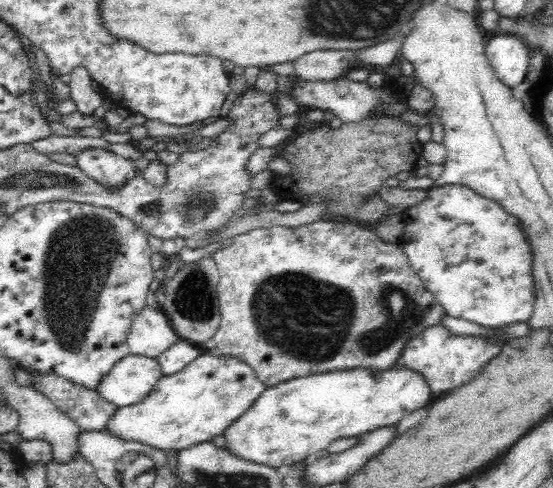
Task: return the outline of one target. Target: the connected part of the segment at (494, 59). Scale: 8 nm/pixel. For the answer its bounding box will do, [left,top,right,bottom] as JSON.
[485,34,531,88]

